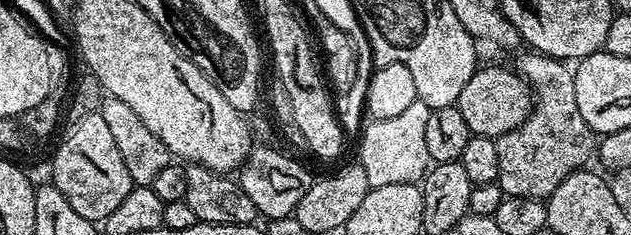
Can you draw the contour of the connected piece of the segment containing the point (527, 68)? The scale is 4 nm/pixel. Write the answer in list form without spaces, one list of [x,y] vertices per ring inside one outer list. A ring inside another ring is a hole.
[[[526,53],[518,55],[517,70],[527,79],[527,85],[533,88],[533,105],[529,117],[516,130],[505,132],[495,139],[498,184],[506,197],[545,200],[557,184],[565,180],[565,176],[588,165],[587,157],[593,154],[593,132],[577,109],[572,67],[566,61],[550,58],[548,54]]]

